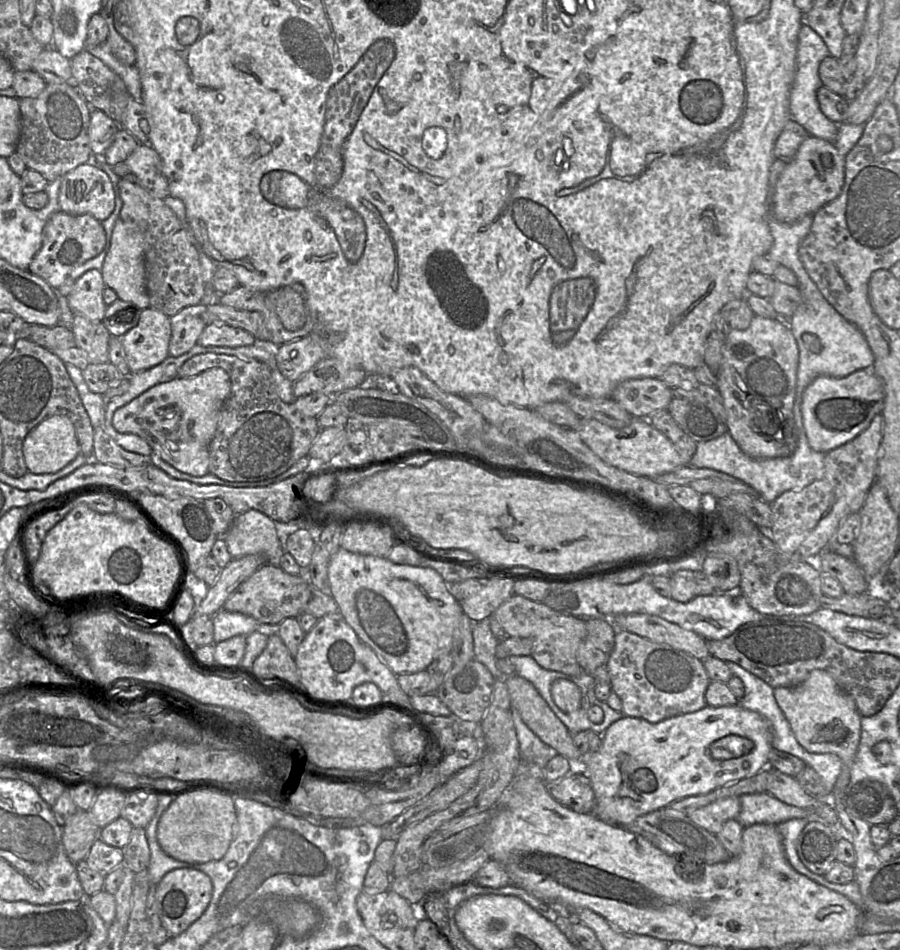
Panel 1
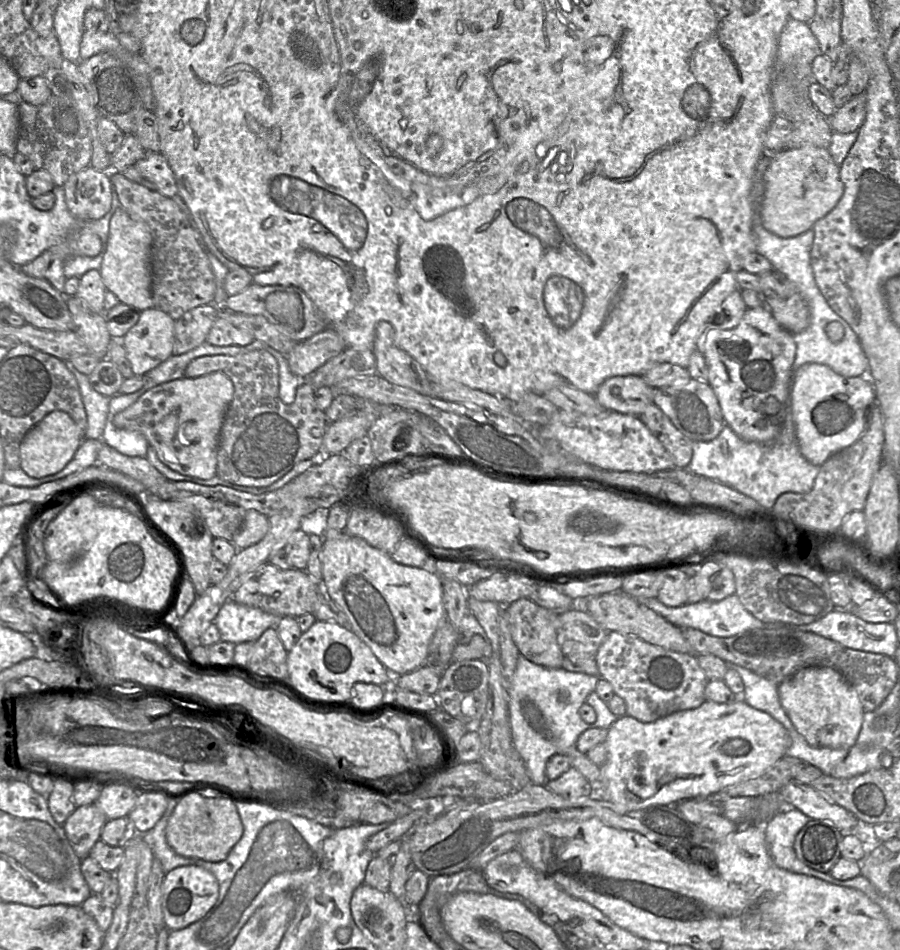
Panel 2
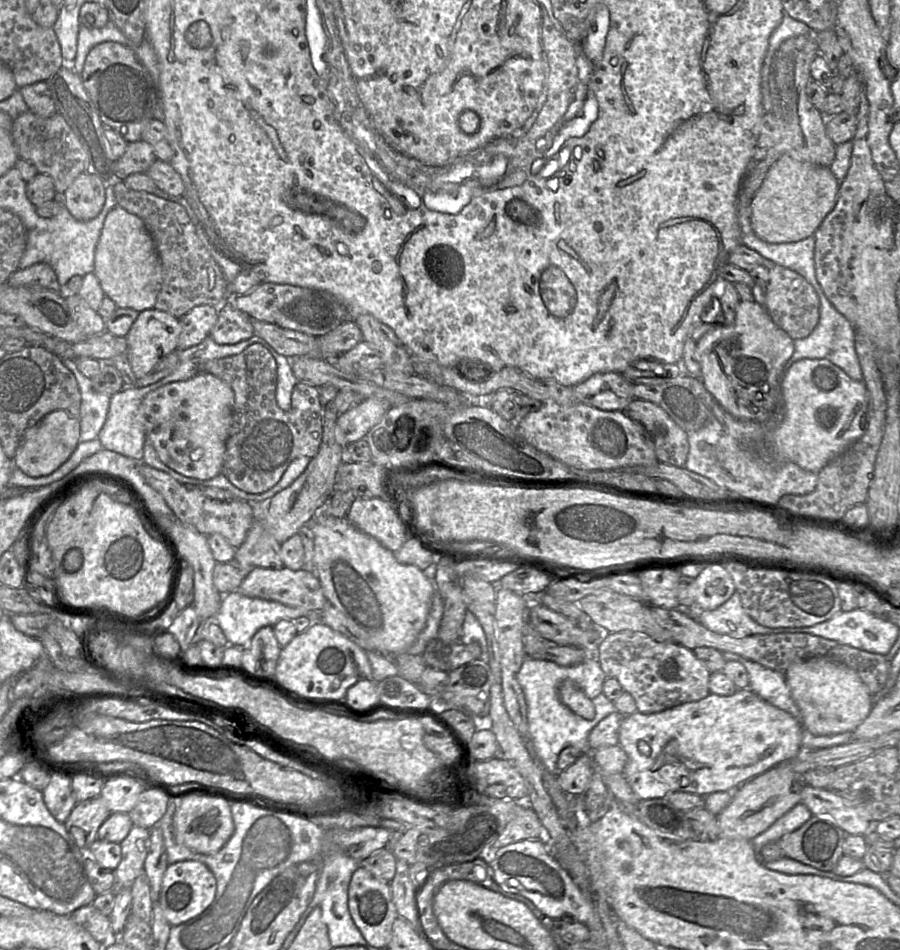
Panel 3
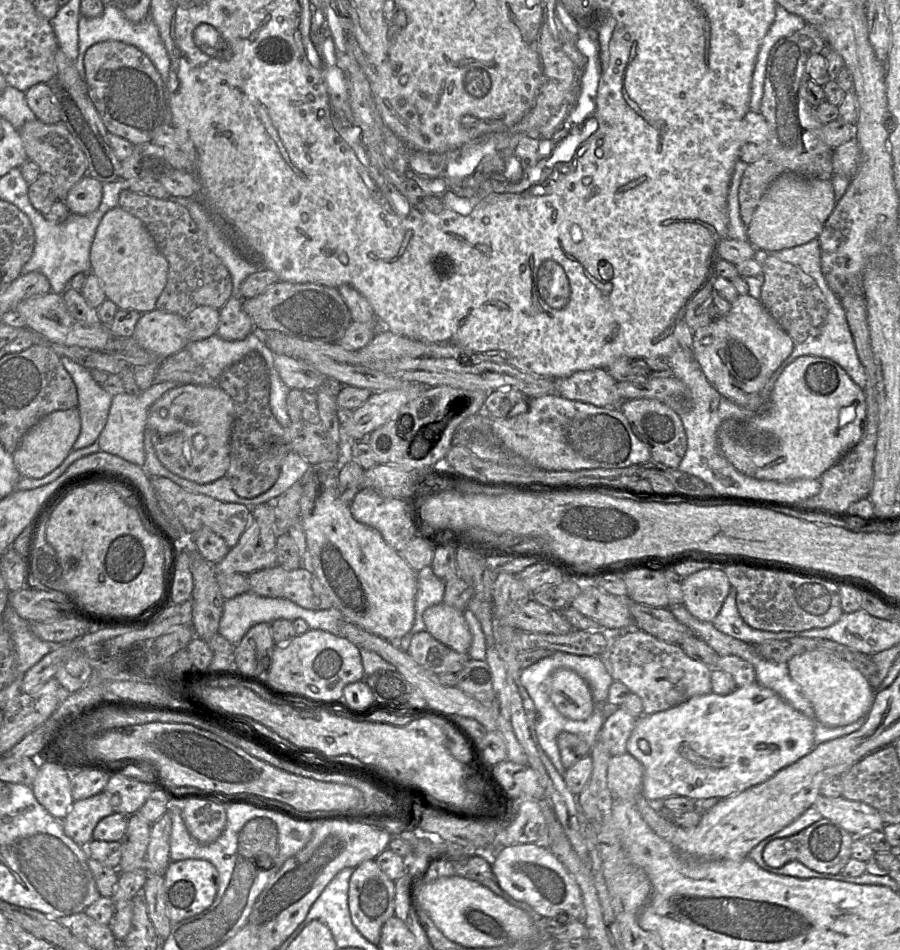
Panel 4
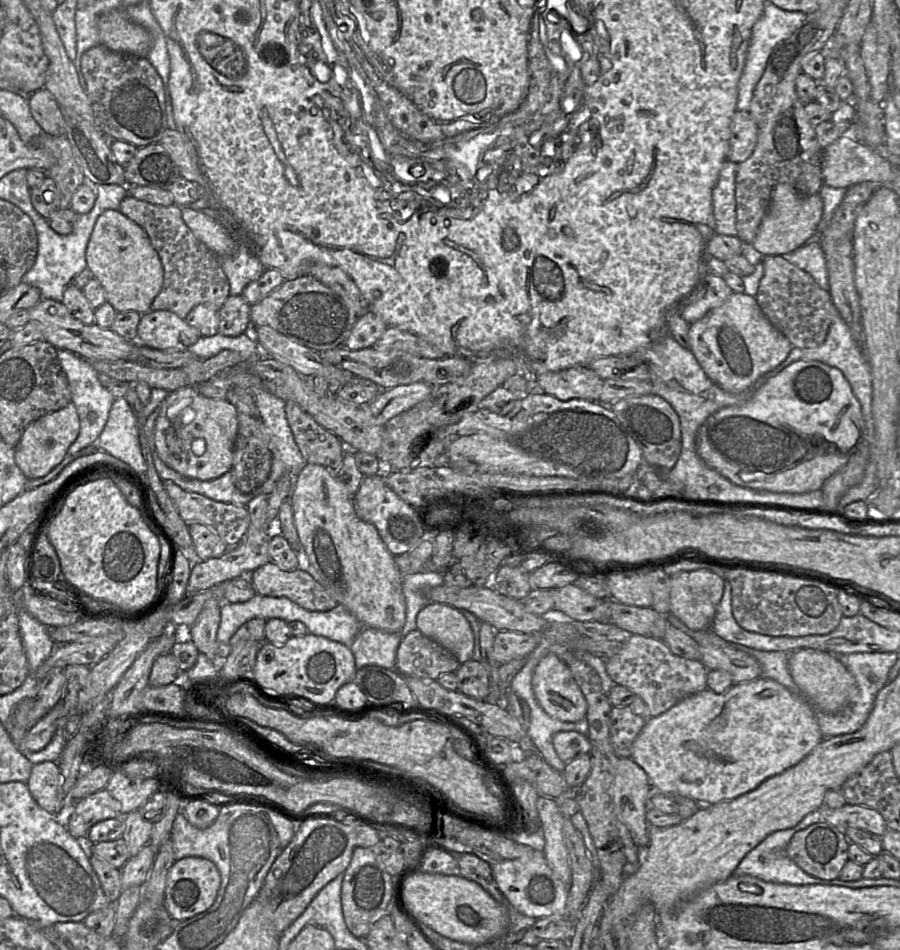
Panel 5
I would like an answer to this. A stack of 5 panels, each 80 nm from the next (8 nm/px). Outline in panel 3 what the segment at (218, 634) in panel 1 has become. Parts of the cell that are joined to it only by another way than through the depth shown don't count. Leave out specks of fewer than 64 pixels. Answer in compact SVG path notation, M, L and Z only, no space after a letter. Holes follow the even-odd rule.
M238 590L223 595L222 602L215 620L224 633L229 645L248 645L255 633L264 626L274 626L280 620L294 620L305 616L312 623L320 621L320 611L309 611L305 608L291 607L280 602L248 597Z

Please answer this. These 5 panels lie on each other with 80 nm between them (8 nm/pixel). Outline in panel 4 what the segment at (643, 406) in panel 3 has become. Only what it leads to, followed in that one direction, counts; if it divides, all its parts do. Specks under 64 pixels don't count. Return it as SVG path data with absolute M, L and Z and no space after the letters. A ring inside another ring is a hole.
M631 399L622 401L618 405L618 408L627 418L635 435L648 445L651 452L651 461L663 464L673 469L679 467L687 450L687 437L681 418L678 414L665 404L653 399Z

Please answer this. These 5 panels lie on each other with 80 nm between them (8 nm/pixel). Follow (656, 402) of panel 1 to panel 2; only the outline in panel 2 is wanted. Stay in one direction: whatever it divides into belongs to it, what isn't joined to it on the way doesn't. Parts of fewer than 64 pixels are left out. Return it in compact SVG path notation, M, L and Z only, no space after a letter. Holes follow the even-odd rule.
M614 376L598 387L594 397L607 411L638 417L653 404L653 388L642 376Z

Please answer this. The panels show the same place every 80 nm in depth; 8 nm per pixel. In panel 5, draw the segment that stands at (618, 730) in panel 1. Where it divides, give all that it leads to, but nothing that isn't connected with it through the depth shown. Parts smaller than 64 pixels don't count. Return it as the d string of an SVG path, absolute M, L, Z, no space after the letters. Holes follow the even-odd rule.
M760 677L750 682L734 684L722 694L716 694L707 688L685 697L663 714L648 718L645 726L633 742L631 758L647 774L652 786L652 792L656 791L673 797L691 798L699 803L700 806L703 806L730 801L757 789L767 779L802 761L823 739L824 736L816 718L816 710L801 694L791 692L772 679Z

